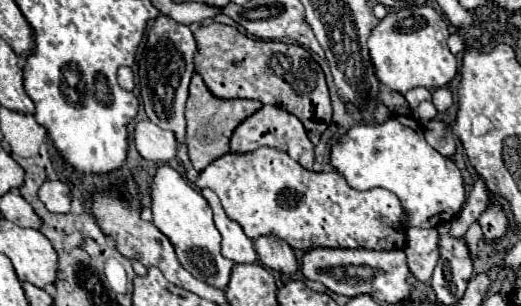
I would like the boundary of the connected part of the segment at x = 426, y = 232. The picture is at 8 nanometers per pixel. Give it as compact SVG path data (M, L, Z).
M408 228L404 254L408 258L408 268L420 282L430 282L434 266L440 258L438 230L436 228Z

